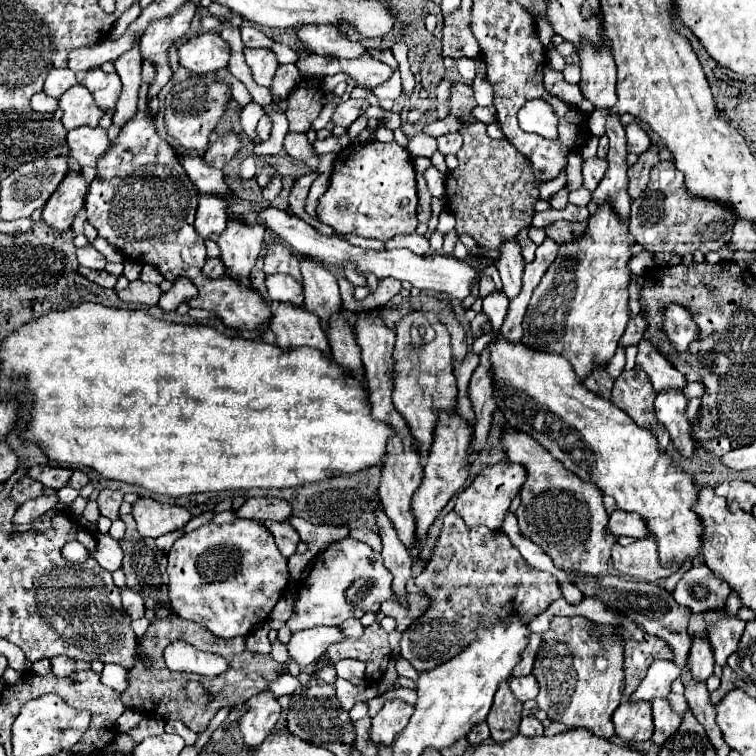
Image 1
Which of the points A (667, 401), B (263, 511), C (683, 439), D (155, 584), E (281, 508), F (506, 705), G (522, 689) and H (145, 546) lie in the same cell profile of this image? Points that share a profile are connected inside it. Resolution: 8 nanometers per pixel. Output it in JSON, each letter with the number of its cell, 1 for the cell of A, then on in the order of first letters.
{"A":1,"B":2,"C":1,"D":3,"E":2,"F":4,"G":5,"H":3}

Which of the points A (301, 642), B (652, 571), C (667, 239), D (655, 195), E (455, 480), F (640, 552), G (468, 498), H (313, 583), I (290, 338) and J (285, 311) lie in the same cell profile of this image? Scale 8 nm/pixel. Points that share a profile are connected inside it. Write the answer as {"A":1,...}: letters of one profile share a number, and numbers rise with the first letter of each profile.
{"A":1,"B":2,"C":3,"D":3,"E":4,"F":2,"G":5,"H":6,"I":7,"J":7}

